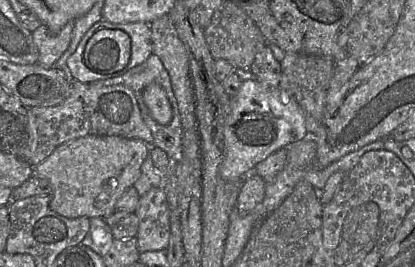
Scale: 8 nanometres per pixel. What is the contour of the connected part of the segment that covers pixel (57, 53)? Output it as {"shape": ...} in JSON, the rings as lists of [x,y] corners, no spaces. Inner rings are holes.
{"shape":[[[70,21],[58,33],[52,33],[45,25],[32,31],[32,37],[39,53],[36,64],[44,68],[54,67],[70,45],[74,26],[75,21]]]}

